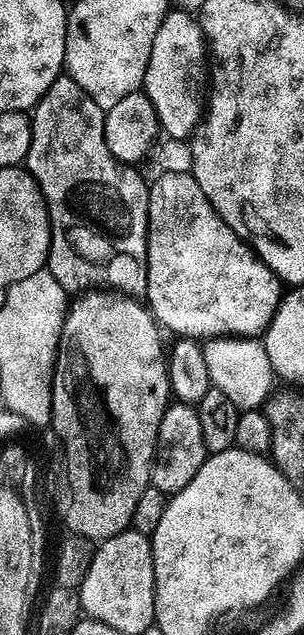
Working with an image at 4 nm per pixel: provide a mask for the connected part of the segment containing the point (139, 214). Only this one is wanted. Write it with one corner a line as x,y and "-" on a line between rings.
66,75
56,76
54,80
51,82
51,86
49,87
49,91
45,91
45,95
42,97
38,103
35,104
33,112
30,114
31,118
31,142
29,143
29,151
27,152
27,159
25,162
25,168
28,173
33,175
33,179
38,183
39,190
41,191
41,195
45,199
45,203
47,204
47,214
49,215
49,223
51,224
51,246
49,247
49,251
47,252
47,263
45,268
49,270
49,272
53,275
53,279
57,279
57,283
61,283
61,287
66,291
69,295
79,295
84,291
94,290
96,287
94,285
99,285
104,281
104,286
110,287
112,290
118,291
132,299
143,299
147,296
147,191
149,188
148,182
145,180
143,182
143,177
138,173
136,166
134,164
128,163
126,161
119,161
113,155
113,151
109,151
109,143
105,139
105,110
101,107
97,107
97,103
93,103
93,99
89,99
89,95
85,95
85,91
81,91
81,87
77,87
77,83
74,81
72,77
68,77

